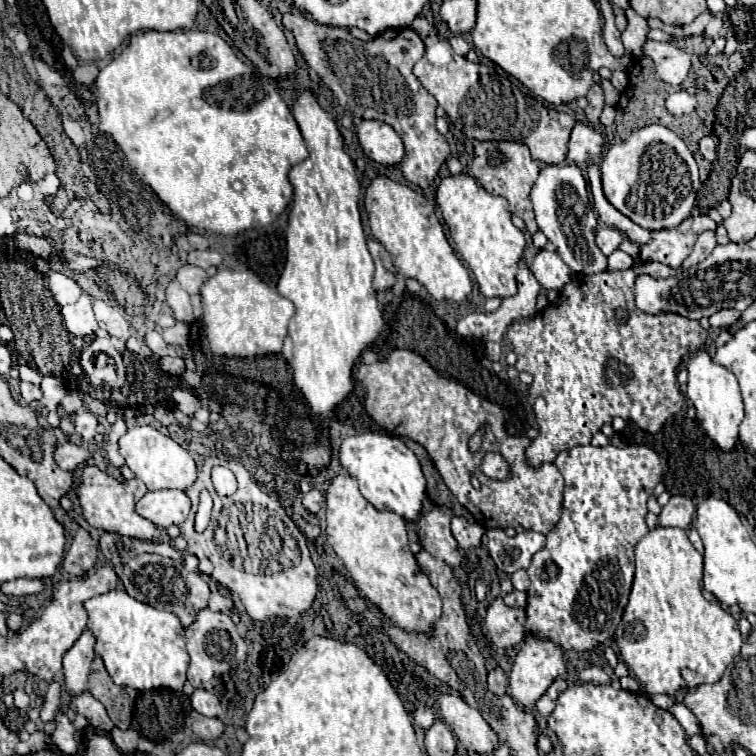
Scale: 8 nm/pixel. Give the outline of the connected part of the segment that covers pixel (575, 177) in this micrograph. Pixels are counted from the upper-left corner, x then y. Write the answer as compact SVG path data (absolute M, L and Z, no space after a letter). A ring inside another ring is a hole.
M570 164L542 166L542 170L532 186L530 200L534 206L538 228L558 248L558 254L570 266L572 272L598 274L598 272L606 270L606 256L594 244L598 220L594 216L590 200L588 200L586 180L578 166L570 166Z

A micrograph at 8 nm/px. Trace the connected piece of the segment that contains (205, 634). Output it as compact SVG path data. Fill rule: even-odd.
M208 608L198 612L194 624L186 628L186 650L190 654L188 682L194 688L202 690L212 690L226 672L230 672L246 660L246 644L236 632L236 626L230 620L230 616L222 612L210 612Z

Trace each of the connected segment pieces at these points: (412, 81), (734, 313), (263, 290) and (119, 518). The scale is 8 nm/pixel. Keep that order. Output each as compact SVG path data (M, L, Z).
M300 12L284 14L284 26L292 30L304 60L326 82L342 108L350 110L356 118L386 122L400 134L406 148L400 170L410 184L428 190L448 158L450 146L436 130L434 112L438 104L434 96L412 74L412 66L424 56L422 38L412 28L398 28L364 42L350 36L346 28L316 24Z
M718 310L716 314L710 316L712 328L732 328L734 324L738 324L738 320L740 320L738 310Z
M220 268L216 276L202 284L200 296L206 338L214 354L246 358L272 352L278 354L282 350L282 342L288 334L288 320L294 314L294 304L282 298L252 270Z
M86 464L76 492L78 492L78 502L82 506L82 514L92 528L96 528L100 532L116 532L120 536L130 536L130 538L148 540L148 542L162 540L162 534L160 534L162 530L158 530L158 526L154 526L150 520L142 518L134 510L136 502L148 492L148 488L142 480L134 478L134 480L120 482L120 480L112 478L110 474L102 472L96 464Z

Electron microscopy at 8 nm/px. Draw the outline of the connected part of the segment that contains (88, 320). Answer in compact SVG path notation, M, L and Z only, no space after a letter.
M82 294L76 304L64 306L60 312L64 326L74 336L92 336L98 330L98 322L92 312L92 298L88 294Z

